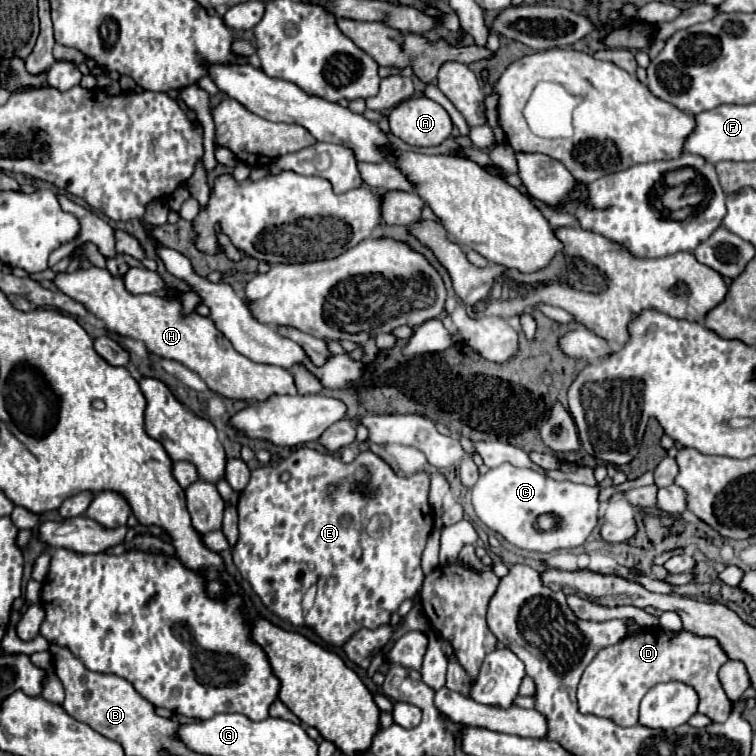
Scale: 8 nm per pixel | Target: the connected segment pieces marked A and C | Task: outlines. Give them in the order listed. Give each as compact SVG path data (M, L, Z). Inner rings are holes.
M412 97L396 105L388 121L392 133L410 147L434 147L452 133L446 109L426 97Z
M504 463L480 475L478 483L472 487L472 505L478 519L488 529L500 533L510 545L528 551L550 553L558 549L580 547L586 541L586 537L598 525L598 491L608 485L610 479L598 483L596 487L576 485L570 481L554 481L548 475ZM544 513L556 517L556 525L548 531L538 527L538 517Z

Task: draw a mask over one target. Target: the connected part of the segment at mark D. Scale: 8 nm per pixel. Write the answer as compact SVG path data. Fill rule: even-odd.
M644 627L638 633L626 635L612 647L600 649L600 653L586 667L576 699L580 713L606 717L620 727L636 725L638 705L644 697L644 689L658 683L680 681L692 685L698 693L698 713L706 715L714 723L722 723L732 713L732 701L726 697L718 669L728 661L728 655L714 637L698 637L690 631L662 631L660 627Z

